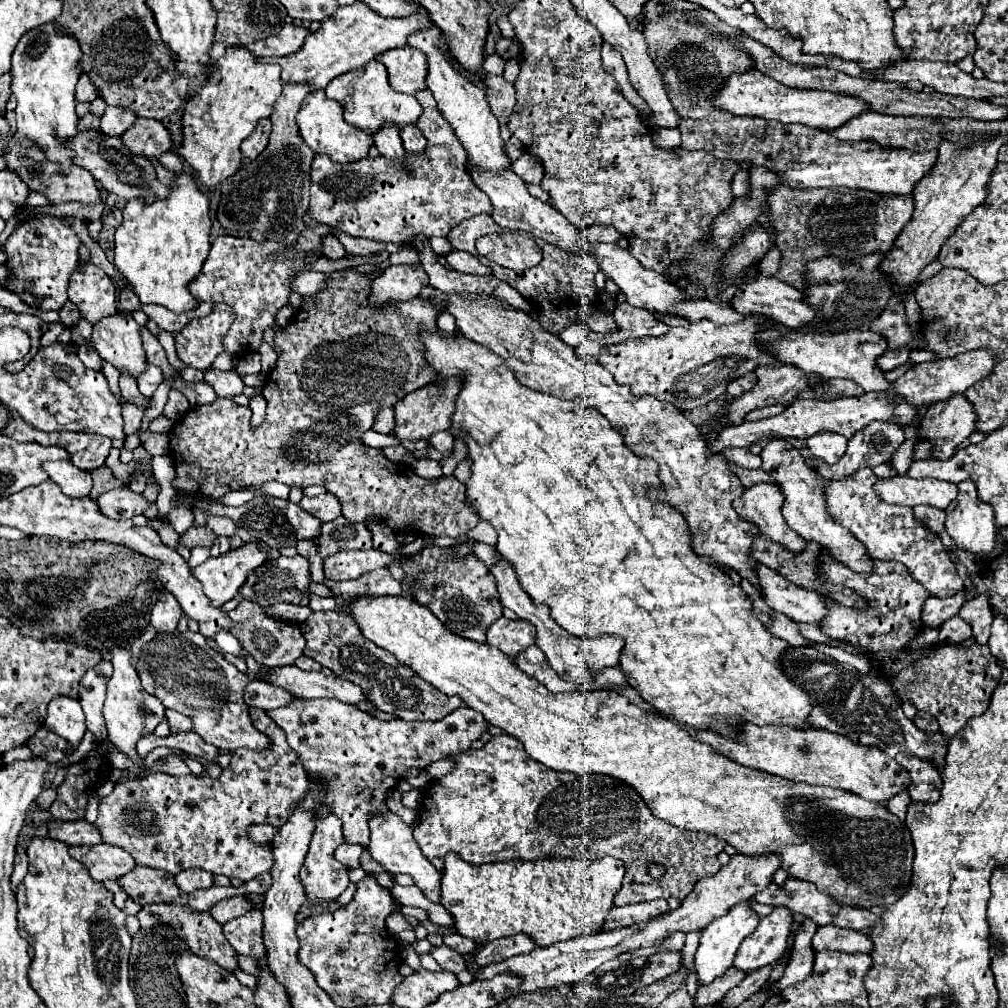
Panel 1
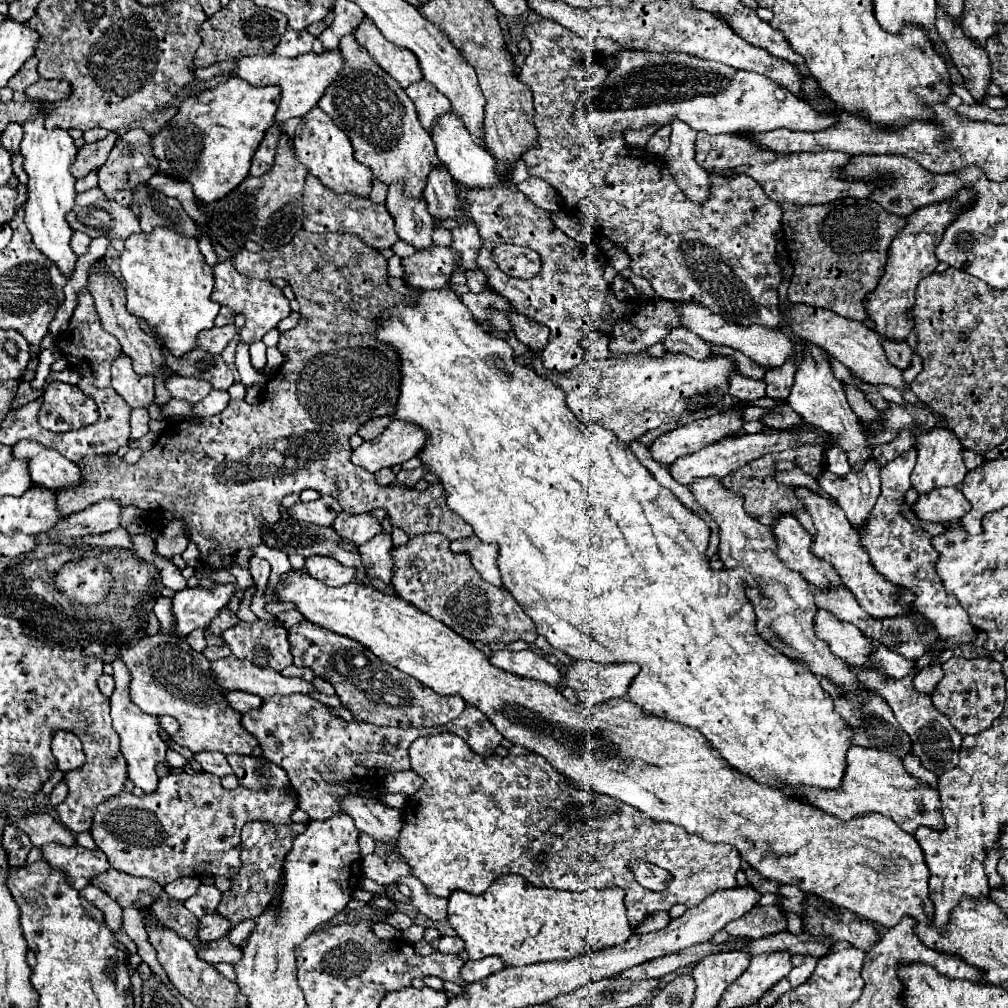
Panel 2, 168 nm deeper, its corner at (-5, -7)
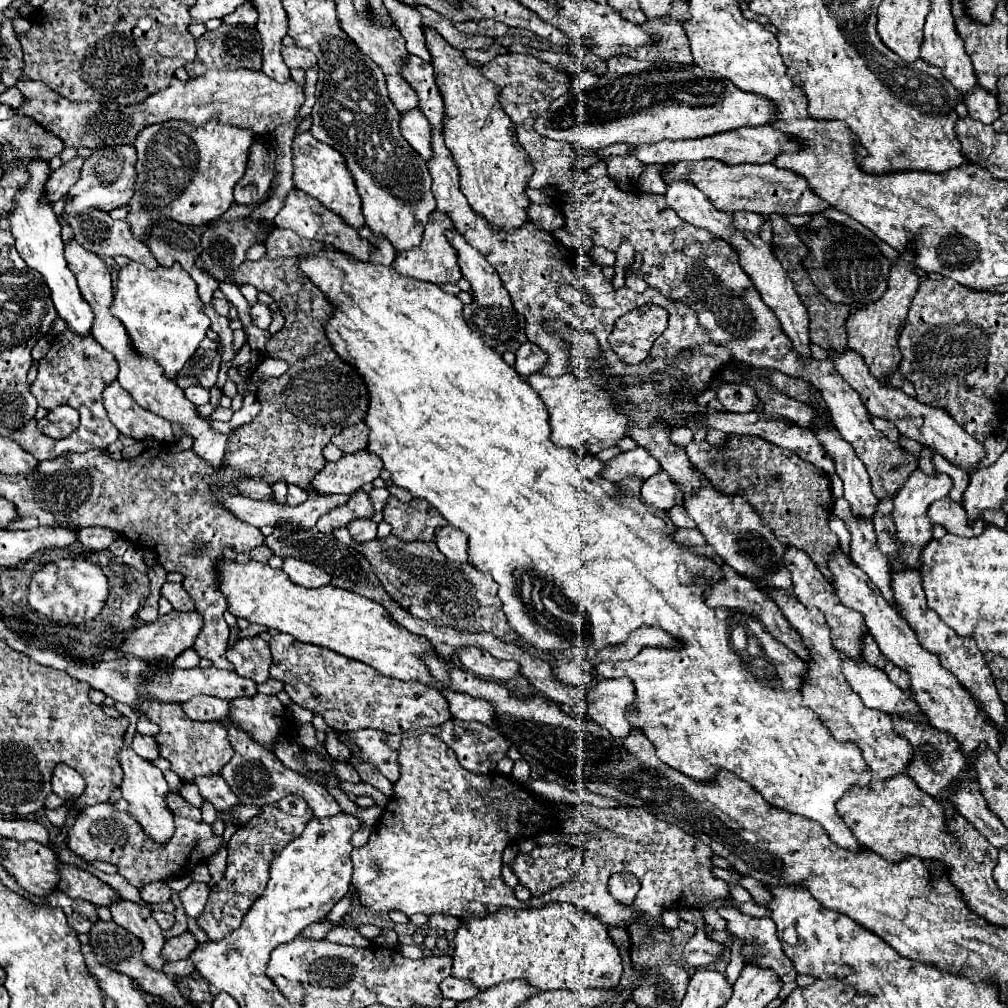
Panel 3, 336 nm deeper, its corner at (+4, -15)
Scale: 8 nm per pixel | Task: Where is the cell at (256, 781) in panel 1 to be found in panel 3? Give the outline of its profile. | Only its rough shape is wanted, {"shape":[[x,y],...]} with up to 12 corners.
{"shape":[[181,794],[165,844],[111,802],[83,808],[67,846],[139,890],[191,876],[223,846]]}

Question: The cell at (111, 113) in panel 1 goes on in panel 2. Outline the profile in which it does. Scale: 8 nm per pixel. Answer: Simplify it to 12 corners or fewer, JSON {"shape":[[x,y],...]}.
{"shape":[[114,132],[98,142],[84,144],[72,164],[72,176],[86,176],[108,158]]}

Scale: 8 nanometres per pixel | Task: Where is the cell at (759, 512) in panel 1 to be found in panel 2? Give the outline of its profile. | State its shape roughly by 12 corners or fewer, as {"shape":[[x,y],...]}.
{"shape":[[792,514],[772,530],[776,552],[818,590],[842,586],[812,554],[812,536]]}

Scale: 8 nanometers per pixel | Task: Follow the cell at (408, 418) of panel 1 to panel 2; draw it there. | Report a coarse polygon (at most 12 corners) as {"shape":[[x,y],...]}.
{"shape":[[392,418],[376,440],[352,450],[352,464],[374,474],[414,458],[420,428]]}

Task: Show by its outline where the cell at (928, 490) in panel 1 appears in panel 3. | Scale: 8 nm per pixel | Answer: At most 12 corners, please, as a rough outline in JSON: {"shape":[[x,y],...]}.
{"shape":[[951,498],[935,500],[927,516],[955,536],[979,536],[983,520],[971,522]]}

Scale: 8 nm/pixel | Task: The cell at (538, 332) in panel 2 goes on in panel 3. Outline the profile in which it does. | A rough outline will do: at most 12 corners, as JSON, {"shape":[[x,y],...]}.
{"shape":[[531,342],[515,352],[515,370],[535,374],[547,362],[547,354]]}

